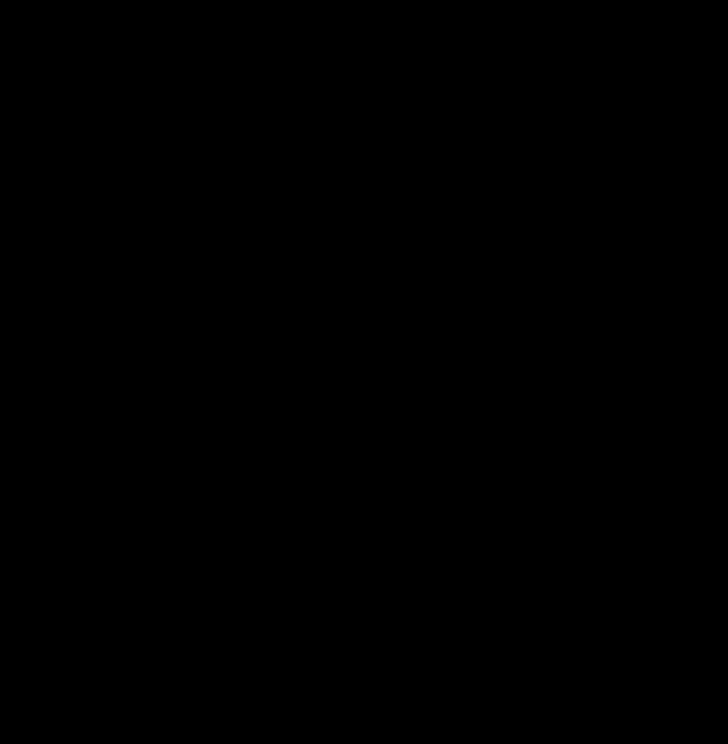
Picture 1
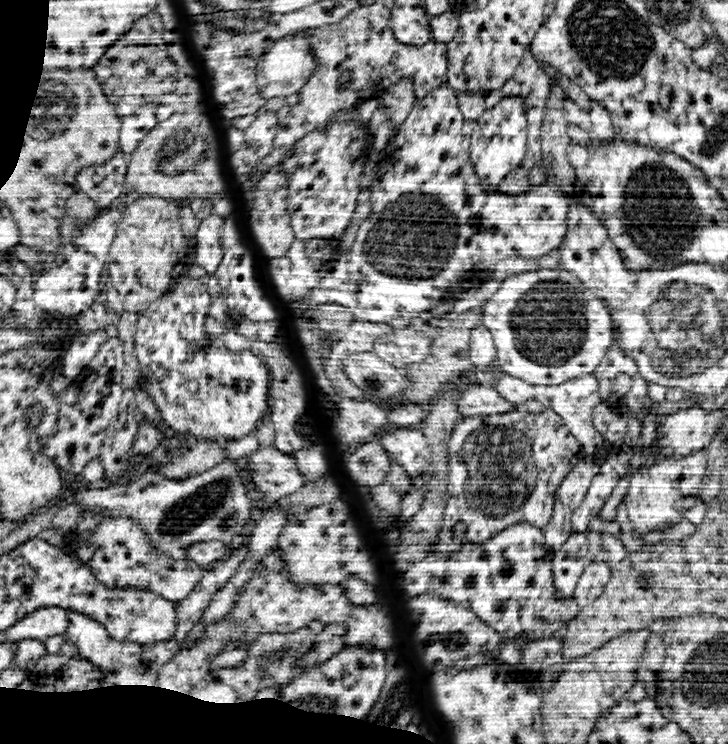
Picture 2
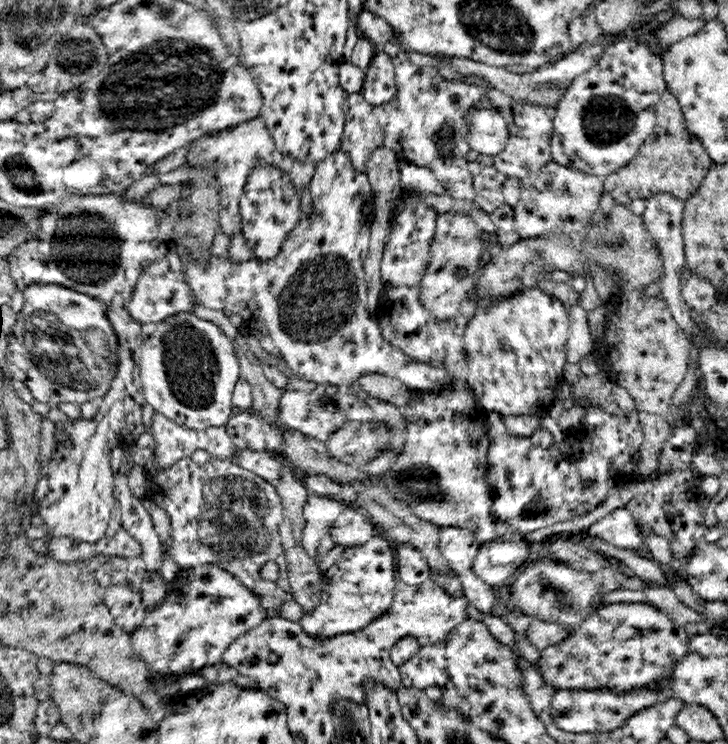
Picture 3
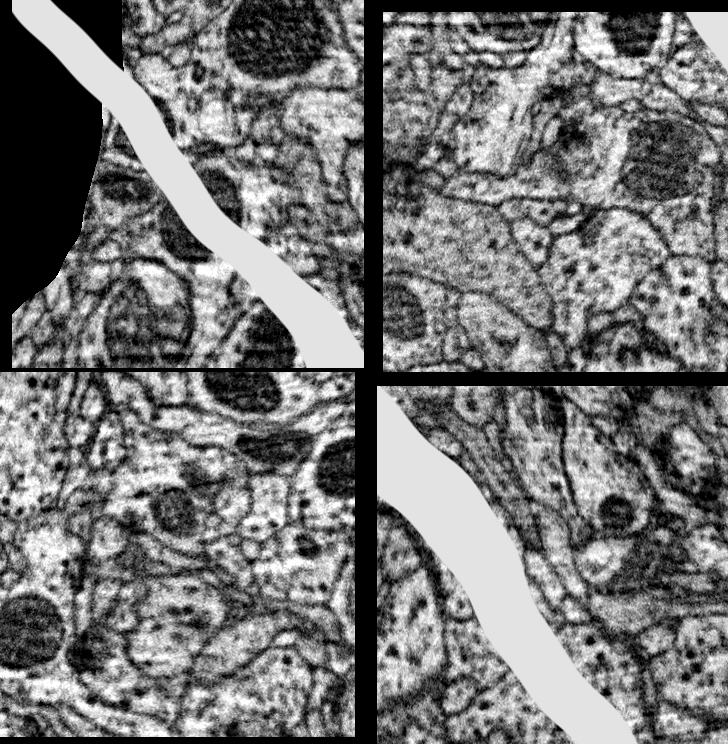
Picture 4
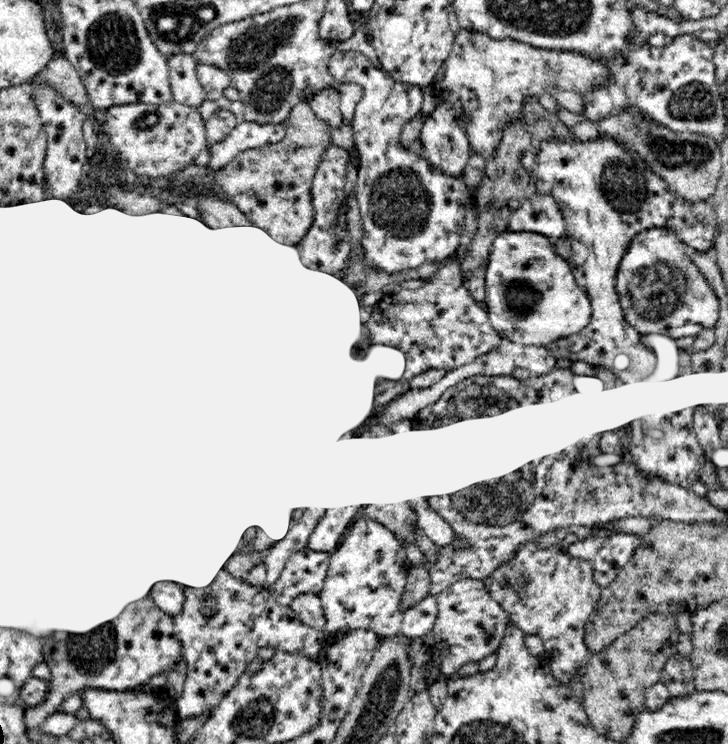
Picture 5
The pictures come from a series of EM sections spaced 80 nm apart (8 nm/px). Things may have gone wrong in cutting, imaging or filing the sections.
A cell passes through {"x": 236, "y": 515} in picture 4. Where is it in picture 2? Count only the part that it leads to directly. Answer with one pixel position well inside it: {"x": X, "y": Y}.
{"x": 285, "y": 66}

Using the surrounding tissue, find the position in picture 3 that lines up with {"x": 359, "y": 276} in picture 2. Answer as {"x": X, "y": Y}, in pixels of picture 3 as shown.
{"x": 352, "y": 339}

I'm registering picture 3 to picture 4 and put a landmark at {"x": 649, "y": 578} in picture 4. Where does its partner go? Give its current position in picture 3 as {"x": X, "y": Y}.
{"x": 557, "y": 570}

